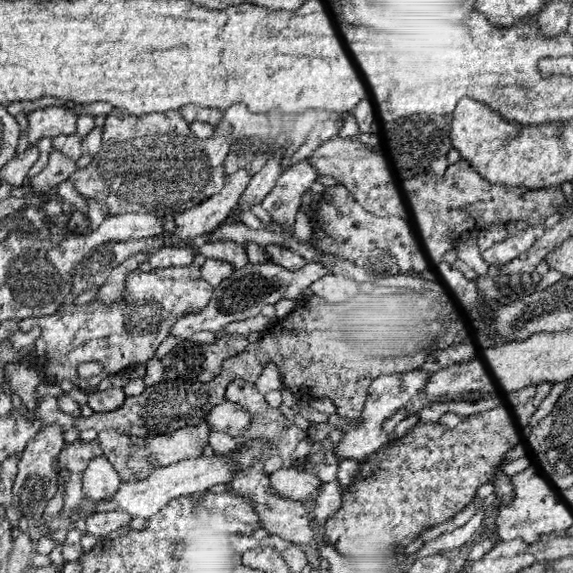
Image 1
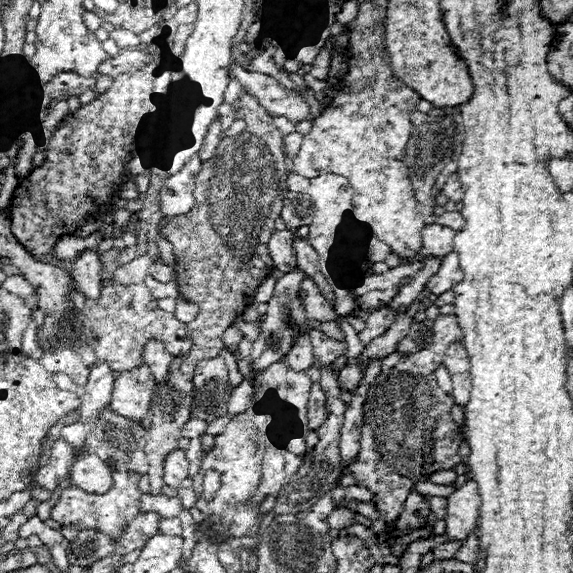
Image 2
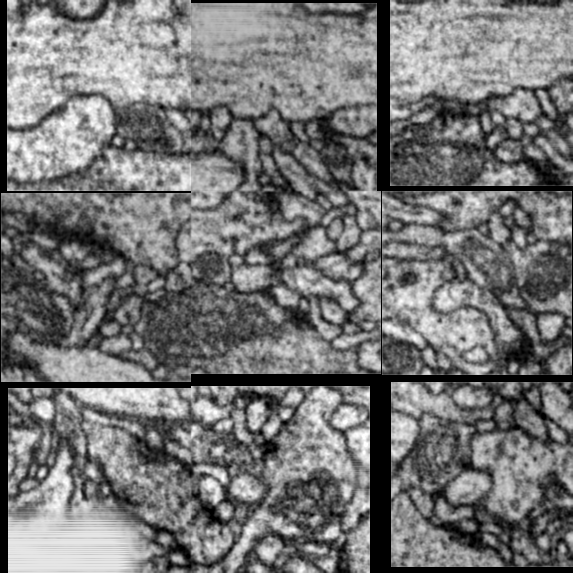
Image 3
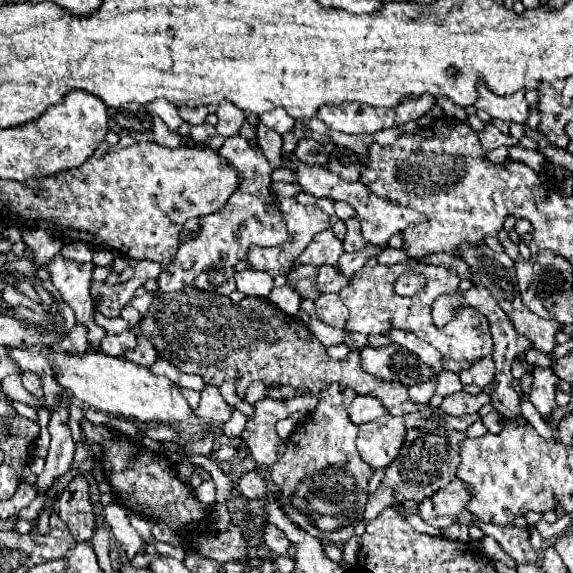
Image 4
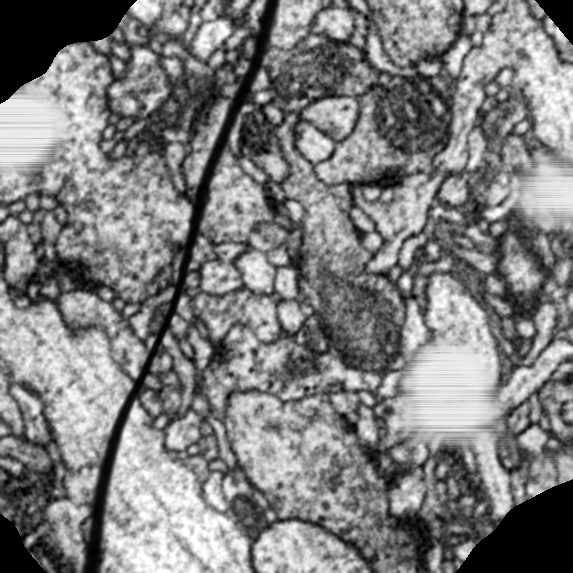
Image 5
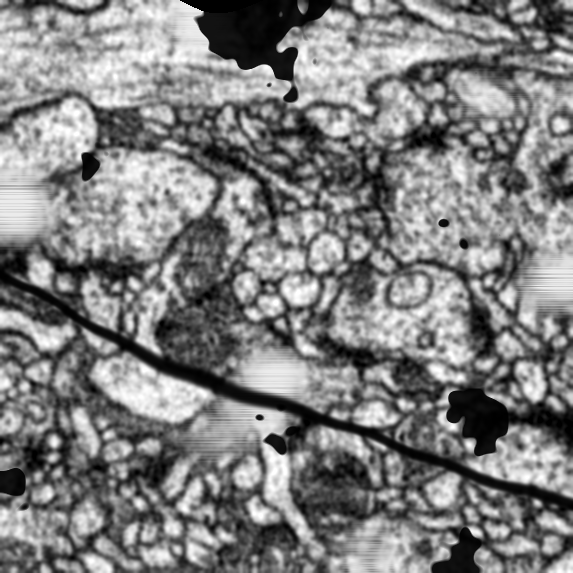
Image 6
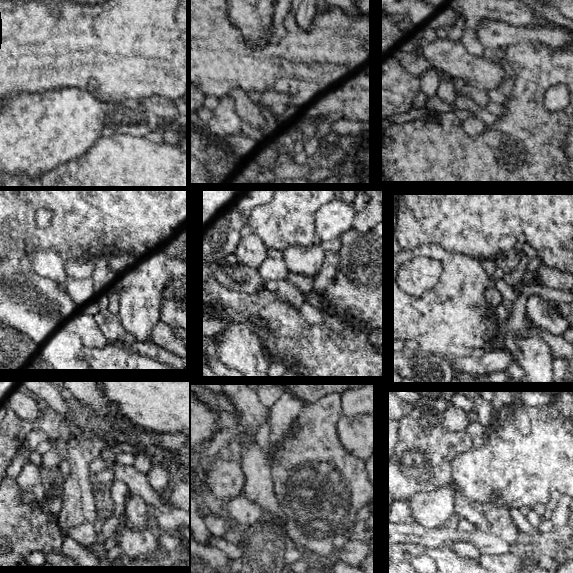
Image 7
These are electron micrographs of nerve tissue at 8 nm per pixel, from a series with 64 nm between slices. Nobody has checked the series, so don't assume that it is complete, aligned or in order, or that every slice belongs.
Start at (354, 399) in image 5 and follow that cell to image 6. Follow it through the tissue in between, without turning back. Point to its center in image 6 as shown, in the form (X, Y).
(150, 273)

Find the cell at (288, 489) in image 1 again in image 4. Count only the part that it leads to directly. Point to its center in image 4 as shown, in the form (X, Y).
(252, 484)

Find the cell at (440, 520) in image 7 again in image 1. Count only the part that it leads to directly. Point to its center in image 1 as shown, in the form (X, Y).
(98, 480)

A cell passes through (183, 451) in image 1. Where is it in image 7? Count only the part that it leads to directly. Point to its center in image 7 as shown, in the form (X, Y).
(359, 434)

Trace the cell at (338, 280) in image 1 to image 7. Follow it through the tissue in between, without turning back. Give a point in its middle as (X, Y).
(252, 251)

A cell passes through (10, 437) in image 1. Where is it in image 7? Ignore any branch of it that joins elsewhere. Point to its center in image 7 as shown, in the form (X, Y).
(532, 353)

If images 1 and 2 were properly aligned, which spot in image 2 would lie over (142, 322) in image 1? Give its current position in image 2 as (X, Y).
(252, 435)

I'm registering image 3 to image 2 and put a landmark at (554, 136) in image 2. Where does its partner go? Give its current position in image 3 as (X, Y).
(149, 16)

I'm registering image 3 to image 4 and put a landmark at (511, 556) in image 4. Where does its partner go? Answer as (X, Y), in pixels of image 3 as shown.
(519, 550)

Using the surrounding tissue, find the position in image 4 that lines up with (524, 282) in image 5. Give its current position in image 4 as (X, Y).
(136, 476)

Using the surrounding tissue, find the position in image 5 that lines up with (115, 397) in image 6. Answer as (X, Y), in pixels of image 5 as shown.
(490, 345)

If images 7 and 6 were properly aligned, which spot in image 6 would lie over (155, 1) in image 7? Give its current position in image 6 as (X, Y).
(152, 8)

